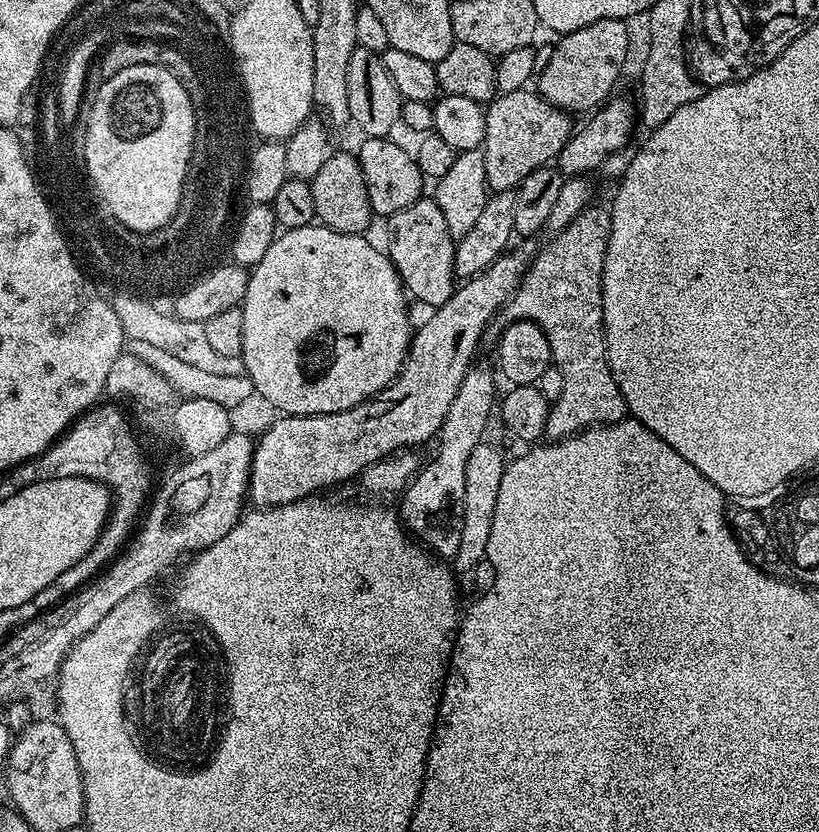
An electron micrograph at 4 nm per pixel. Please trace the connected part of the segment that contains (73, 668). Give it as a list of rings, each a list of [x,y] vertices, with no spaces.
[[[137,594],[118,602],[90,634],[86,634],[68,651],[55,681],[60,699],[58,714],[68,714],[65,730],[130,730],[124,719],[124,683],[140,647],[160,624],[160,612],[148,594]]]

